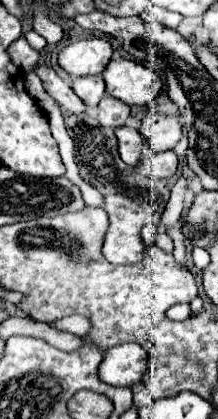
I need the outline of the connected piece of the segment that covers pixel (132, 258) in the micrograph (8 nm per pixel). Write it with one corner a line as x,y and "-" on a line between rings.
122,194
106,196
104,210
110,218
110,228
104,240
104,256
112,264
136,264
144,256
144,240
140,236
146,224
146,212

